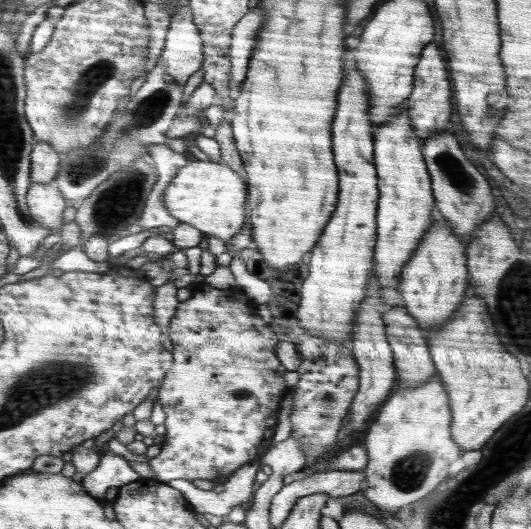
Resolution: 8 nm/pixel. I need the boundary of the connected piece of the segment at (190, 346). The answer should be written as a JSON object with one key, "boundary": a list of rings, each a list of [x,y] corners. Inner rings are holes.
{"boundary":[[[213,288],[207,292],[197,292],[185,302],[179,302],[165,330],[173,344],[170,352],[175,368],[169,370],[167,378],[159,385],[161,404],[166,412],[165,442],[161,444],[159,454],[148,458],[154,478],[162,483],[175,479],[193,482],[200,478],[224,485],[235,470],[245,463],[260,460],[272,446],[281,402],[289,391],[285,382],[285,374],[289,373],[275,352],[279,338],[257,316],[247,314],[245,306],[247,300],[237,302],[229,290]],[[223,300],[231,302],[229,310],[225,310],[227,314],[221,310]]]}

